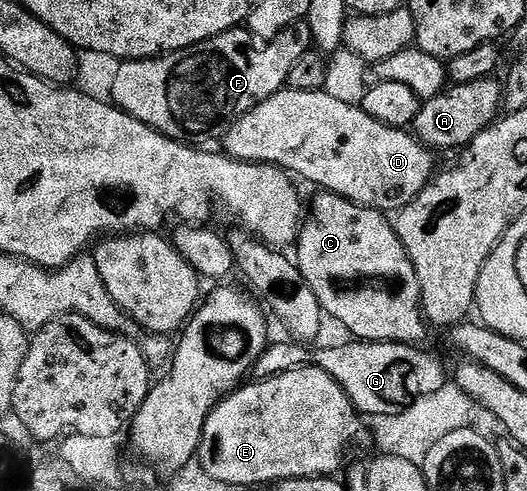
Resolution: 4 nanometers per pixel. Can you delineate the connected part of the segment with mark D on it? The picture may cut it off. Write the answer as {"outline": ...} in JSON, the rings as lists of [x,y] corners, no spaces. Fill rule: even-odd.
{"outline":[[[283,87],[280,92],[272,94],[268,99],[264,99],[256,107],[252,107],[252,111],[248,111],[240,120],[226,132],[224,138],[224,152],[227,157],[233,161],[247,161],[248,163],[256,163],[258,165],[274,165],[278,169],[285,169],[287,173],[295,178],[303,177],[306,181],[311,181],[312,184],[318,185],[319,190],[327,193],[335,193],[344,199],[348,199],[357,205],[363,205],[365,209],[380,209],[383,211],[397,211],[403,209],[408,203],[412,203],[412,199],[416,199],[416,195],[420,195],[420,191],[424,191],[424,187],[430,184],[435,176],[434,157],[435,154],[426,146],[418,142],[418,138],[413,132],[406,129],[393,129],[384,123],[380,123],[376,119],[372,119],[372,115],[368,115],[357,104],[349,105],[346,102],[340,102],[337,99],[332,99],[325,91],[319,90],[294,90]]]}

